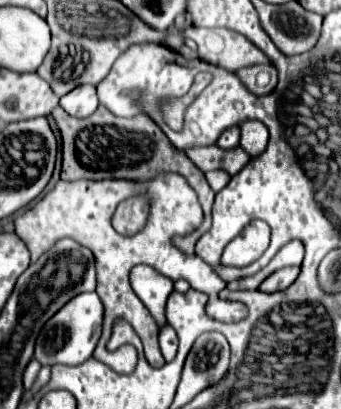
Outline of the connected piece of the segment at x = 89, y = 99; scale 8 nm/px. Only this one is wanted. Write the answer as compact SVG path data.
M82 84L60 98L60 106L74 118L86 118L98 108L96 86Z

